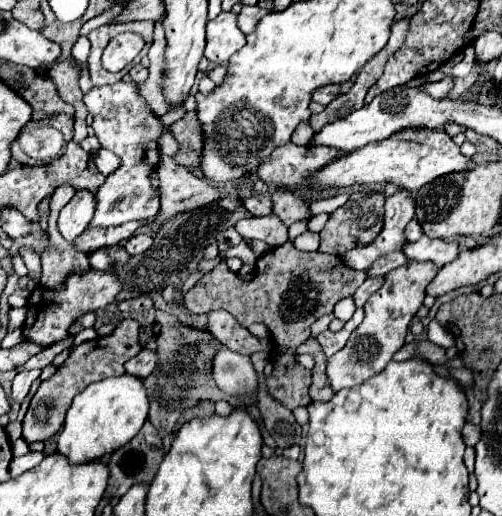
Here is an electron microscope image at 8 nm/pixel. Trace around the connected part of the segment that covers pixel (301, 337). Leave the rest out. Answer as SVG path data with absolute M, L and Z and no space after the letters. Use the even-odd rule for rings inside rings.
M285 242L279 248L271 248L257 260L257 272L251 282L239 280L225 262L219 262L185 294L185 306L193 314L227 310L245 328L249 324L263 322L269 329L274 346L269 358L273 362L273 372L265 380L265 386L273 400L295 410L297 406L311 404L311 372L298 363L297 346L309 338L309 326L323 314L331 314L341 296L353 296L365 278L365 272L351 270L339 256L299 252L291 242Z

